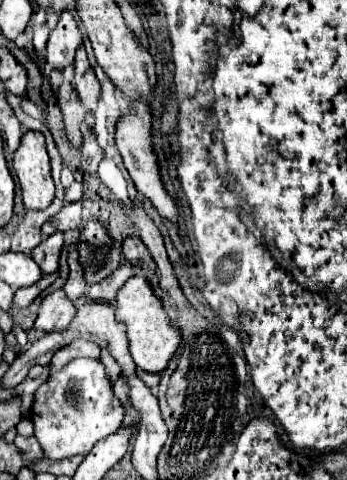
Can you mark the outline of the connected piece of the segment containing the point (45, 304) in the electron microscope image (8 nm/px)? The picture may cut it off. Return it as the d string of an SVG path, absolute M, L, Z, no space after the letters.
M63 289L51 291L41 301L39 315L37 315L37 321L35 321L35 329L41 329L45 333L49 333L49 331L63 331L63 329L69 327L69 323L75 317L75 313L77 313L75 305L65 295Z

